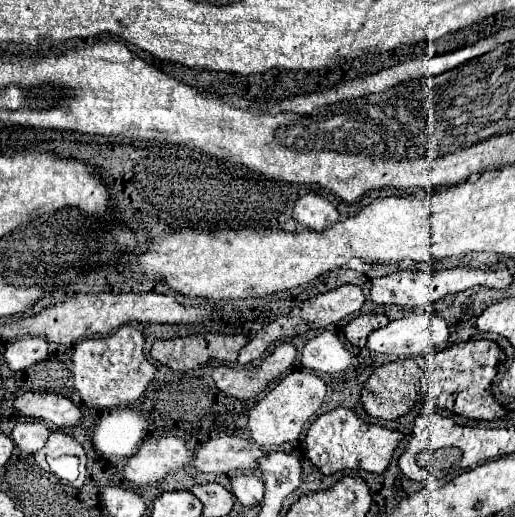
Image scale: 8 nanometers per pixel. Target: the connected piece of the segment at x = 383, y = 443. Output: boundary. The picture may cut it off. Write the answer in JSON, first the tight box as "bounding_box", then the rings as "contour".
{"bounding_box":[306,406,404,476],"contour":[[[338,406],[336,410],[330,410],[314,420],[306,436],[306,448],[310,462],[326,476],[340,470],[358,470],[358,468],[382,474],[388,468],[392,452],[396,450],[402,438],[404,438],[402,432],[388,430],[376,424],[366,424],[352,408]]]}

